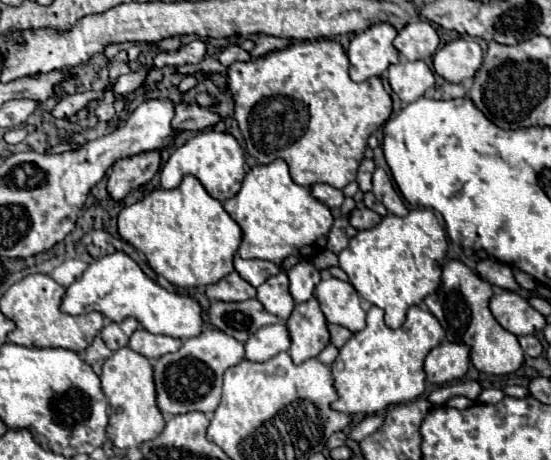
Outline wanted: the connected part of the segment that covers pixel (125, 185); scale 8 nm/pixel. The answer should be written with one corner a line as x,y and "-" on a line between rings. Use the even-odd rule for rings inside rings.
143,152
117,160
107,180
107,192
113,200
123,200
131,190
147,184
159,170
159,152

